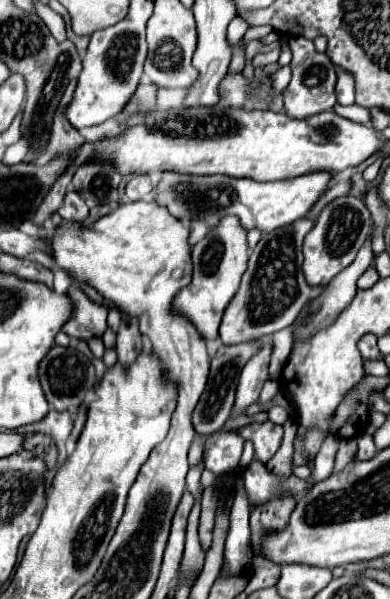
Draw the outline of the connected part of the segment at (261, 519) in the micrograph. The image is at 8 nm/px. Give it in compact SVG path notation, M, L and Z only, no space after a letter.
M284 496L282 500L272 500L264 506L258 506L252 510L250 514L250 528L252 528L252 546L260 544L258 538L262 532L268 530L278 530L282 526L288 524L288 518L294 510L294 502L296 498Z

